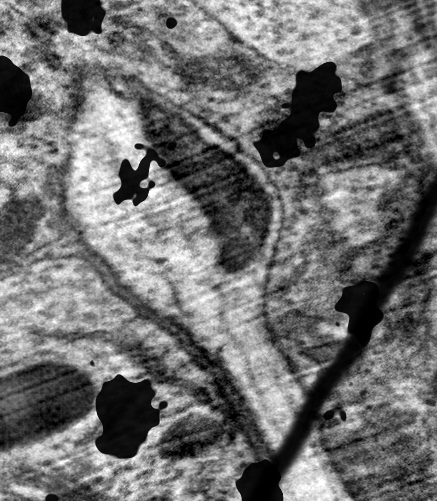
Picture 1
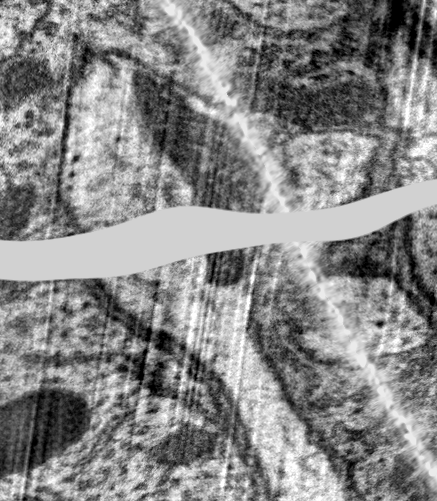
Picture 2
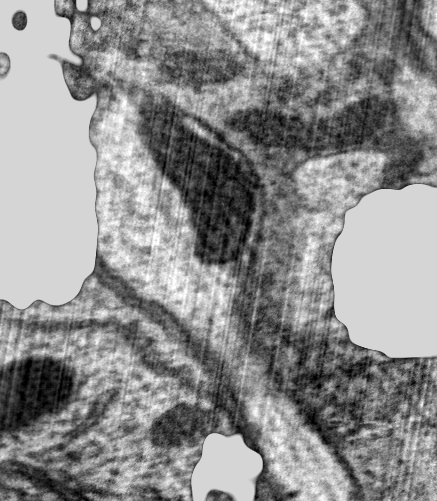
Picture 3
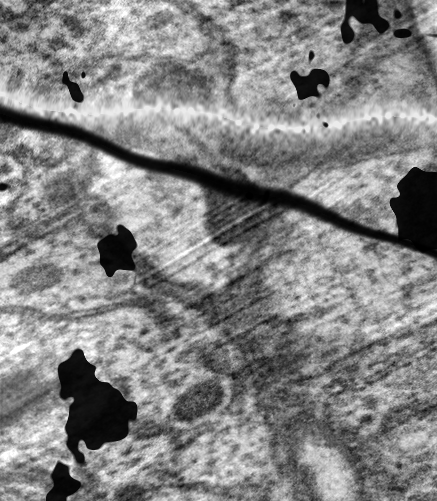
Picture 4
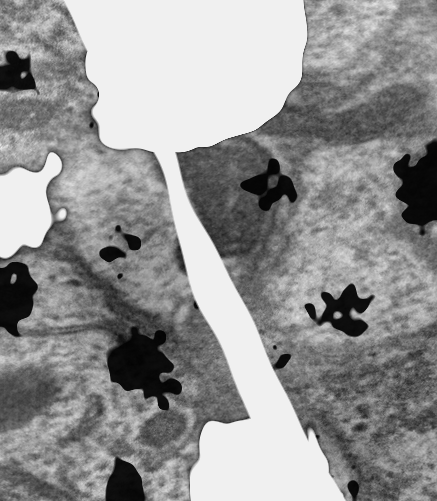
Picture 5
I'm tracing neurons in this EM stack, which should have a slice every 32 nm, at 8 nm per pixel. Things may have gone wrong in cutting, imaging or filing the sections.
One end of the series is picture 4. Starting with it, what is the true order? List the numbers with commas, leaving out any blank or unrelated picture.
4, 5, 3, 2, 1

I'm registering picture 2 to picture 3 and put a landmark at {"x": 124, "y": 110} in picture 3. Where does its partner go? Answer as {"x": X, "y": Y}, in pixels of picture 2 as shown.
{"x": 126, "y": 88}

